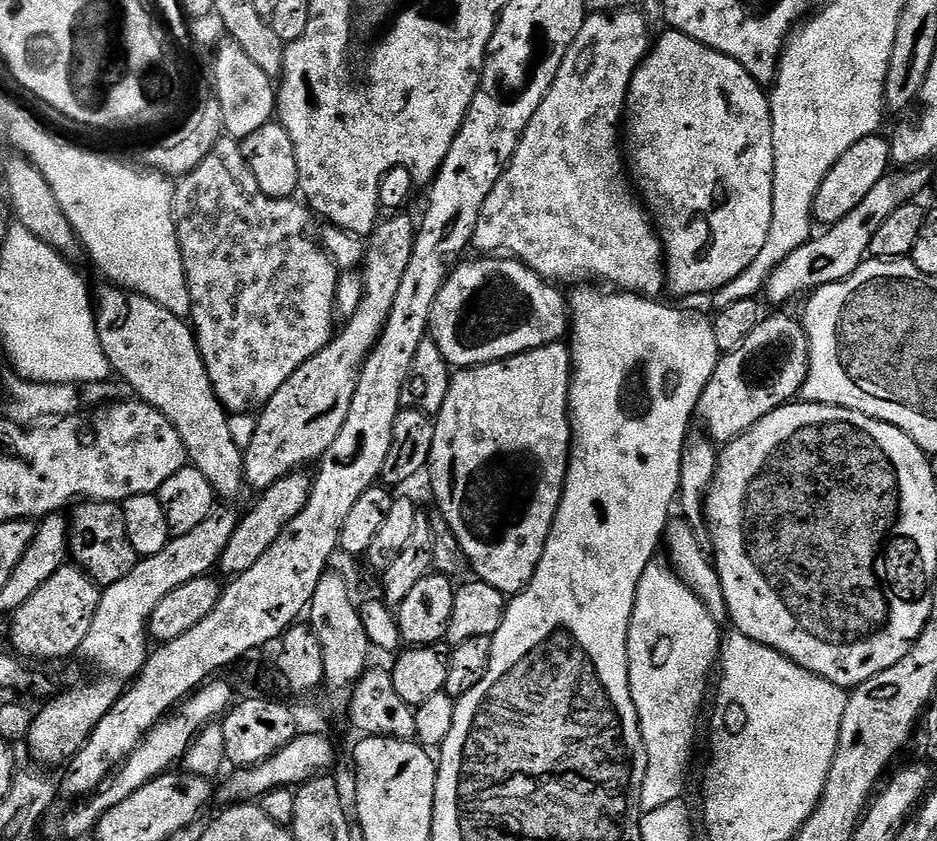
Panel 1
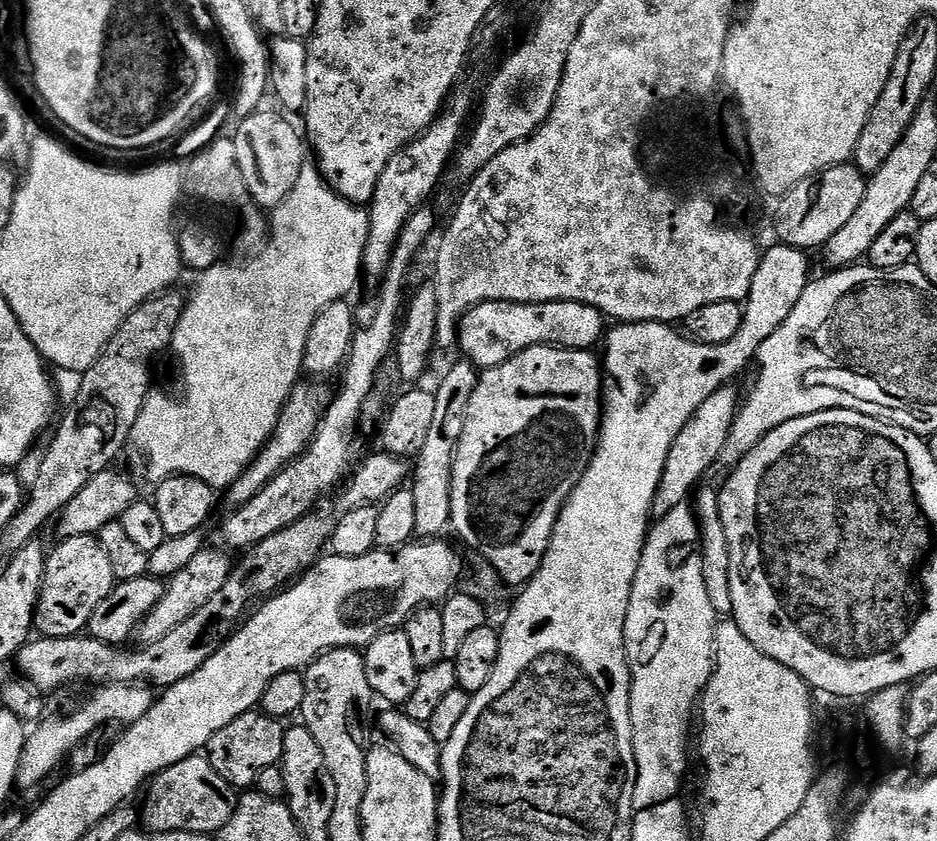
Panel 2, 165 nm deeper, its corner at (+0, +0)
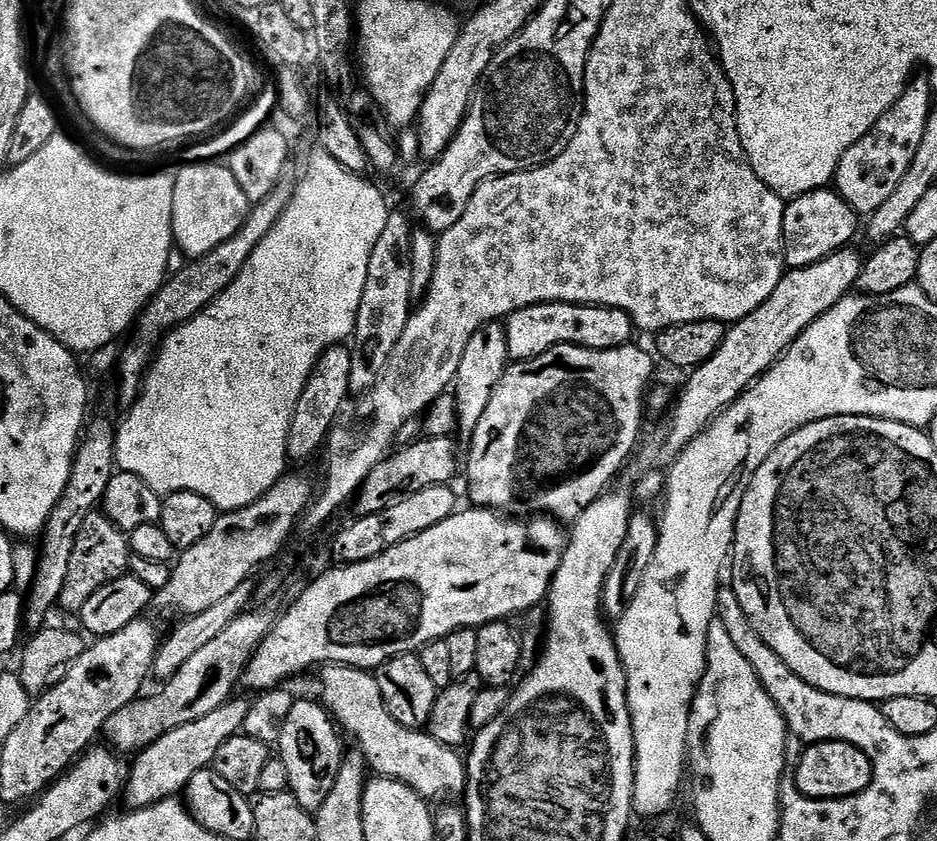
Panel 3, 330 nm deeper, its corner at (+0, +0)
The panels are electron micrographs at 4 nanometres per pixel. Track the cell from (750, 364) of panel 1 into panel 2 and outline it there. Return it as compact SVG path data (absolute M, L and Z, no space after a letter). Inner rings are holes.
M725 386L720 388L686 422L686 426L678 434L674 446L666 460L664 467L664 477L656 497L652 503L653 517L659 518L670 514L674 506L688 504L690 497L697 491L700 479L711 470L717 463L721 463L724 455L724 447L732 433L732 424L736 420L737 411L742 403L742 396L735 392L735 387ZM697 483L697 484L696 484ZM689 495L689 496L688 496Z

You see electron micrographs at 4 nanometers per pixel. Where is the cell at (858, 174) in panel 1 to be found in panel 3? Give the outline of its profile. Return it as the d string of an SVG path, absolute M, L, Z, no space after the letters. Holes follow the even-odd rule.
M815 188L813 192L807 192L801 196L793 196L784 206L784 258L789 269L805 268L806 266L826 258L830 254L847 248L853 242L856 232L858 236L858 224L856 228L857 213L841 199L831 188Z

